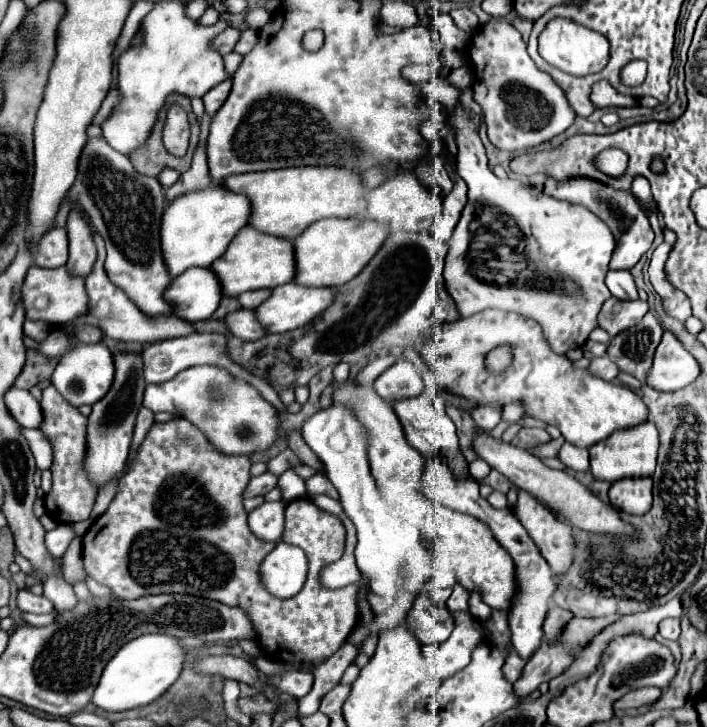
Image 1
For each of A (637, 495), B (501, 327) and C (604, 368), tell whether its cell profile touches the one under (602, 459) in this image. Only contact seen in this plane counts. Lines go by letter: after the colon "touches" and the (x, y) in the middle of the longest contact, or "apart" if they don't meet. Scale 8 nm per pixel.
A: touches (630, 477)
B: touches (616, 430)
C: apart

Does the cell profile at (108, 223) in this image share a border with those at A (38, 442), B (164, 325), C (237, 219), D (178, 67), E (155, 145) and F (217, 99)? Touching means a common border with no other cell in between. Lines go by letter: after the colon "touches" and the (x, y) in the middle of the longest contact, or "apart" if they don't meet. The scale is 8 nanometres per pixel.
A: apart
B: touches (121, 287)
C: touches (160, 244)
D: touches (113, 147)
E: touches (139, 172)
F: apart

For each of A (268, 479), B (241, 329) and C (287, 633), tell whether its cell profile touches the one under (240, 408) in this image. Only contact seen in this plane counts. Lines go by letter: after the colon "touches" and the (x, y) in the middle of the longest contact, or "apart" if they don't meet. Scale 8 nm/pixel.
A: apart
B: apart
C: touches (208, 440)

